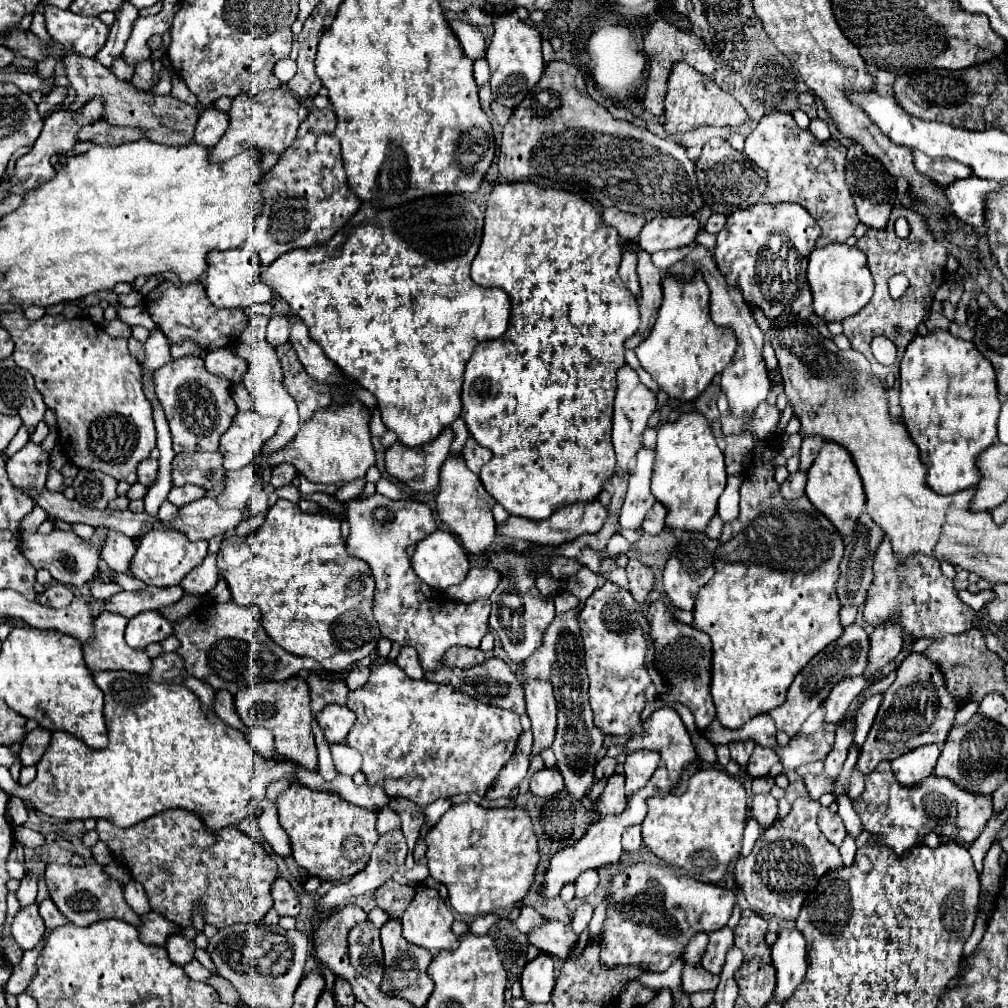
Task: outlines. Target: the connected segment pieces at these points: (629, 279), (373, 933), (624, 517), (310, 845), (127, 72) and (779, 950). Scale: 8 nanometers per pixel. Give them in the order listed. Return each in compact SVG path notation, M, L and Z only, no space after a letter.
M625 250L621 266L619 266L619 276L625 282L625 286L633 292L633 296L639 298L641 290L639 290L639 278L637 278L637 270L635 268L637 268L637 254L631 252L631 250Z
M369 920L355 924L347 936L349 960L355 968L383 968L383 950L379 942L379 928Z
M641 448L635 456L635 468L631 470L629 476L629 488L621 508L621 528L639 530L647 510L655 504L649 488L651 472L653 472L653 450Z
M299 782L285 790L285 800L277 800L279 824L287 832L295 862L319 880L351 878L369 862L369 854L379 838L375 830L375 812L343 800L335 792L311 790Z
M117 58L115 62L113 62L113 74L119 78L119 80L123 80L123 82L129 82L131 78L133 78L133 66L129 66L123 58Z
M779 930L777 942L771 946L773 948L773 964L775 964L775 1002L785 1002L793 996L797 986L805 978L807 970L807 944L801 932L797 930Z

